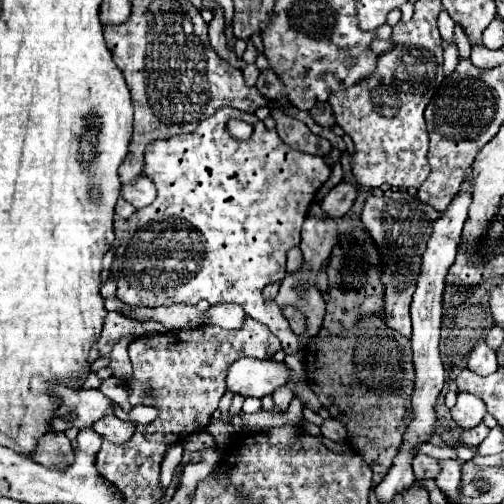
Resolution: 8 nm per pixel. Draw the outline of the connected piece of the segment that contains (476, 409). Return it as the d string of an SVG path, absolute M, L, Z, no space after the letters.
M459 392L457 396L457 404L451 410L451 416L455 420L455 424L459 428L475 428L477 424L481 424L483 416L487 414L485 410L485 402L481 402L481 398L467 394L467 392Z

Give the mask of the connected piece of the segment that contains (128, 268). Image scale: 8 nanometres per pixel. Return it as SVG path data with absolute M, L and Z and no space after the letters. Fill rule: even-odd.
M221 108L217 110L213 116L205 118L191 134L177 134L175 138L159 138L159 140L153 140L147 148L145 148L145 166L143 166L143 174L147 178L153 180L155 188L157 188L157 198L137 210L131 218L119 218L115 216L115 236L117 236L117 252L115 252L115 260L113 260L113 266L111 266L111 272L115 276L115 282L117 282L117 298L125 304L137 304L137 306L147 306L147 308L157 308L157 306L171 306L171 304L187 304L187 306L195 306L199 300L207 300L211 306L215 304L227 304L227 302L233 302L233 304L239 304L243 306L243 310L247 312L249 318L265 324L283 344L283 350L287 354L293 354L299 350L299 338L291 332L285 316L281 314L281 308L271 300L267 302L263 298L263 288L267 284L273 284L273 282L279 282L285 278L285 256L291 248L299 246L301 242L301 226L303 226L303 220L305 220L305 214L317 194L317 190L329 180L331 176L331 166L329 162L325 162L325 158L321 156L311 156L311 154L301 154L297 150L293 150L291 146L287 146L285 142L281 142L279 134L275 130L269 130L265 128L265 124L255 116L255 114L247 114L247 112L239 112L235 108ZM235 118L235 120L243 120L247 124L253 126L253 134L249 140L237 140L233 138L229 132L227 132L227 122Z

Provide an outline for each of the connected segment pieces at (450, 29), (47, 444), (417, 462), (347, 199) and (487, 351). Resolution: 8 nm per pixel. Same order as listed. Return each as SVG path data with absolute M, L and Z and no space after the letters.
M445 10L439 14L439 32L441 32L443 40L447 40L447 42L451 42L451 44L457 44L457 40L455 40L455 24L453 24L453 18L447 16Z
M49 432L39 440L35 462L51 468L51 470L65 470L65 466L73 464L73 448L65 434Z
M417 454L413 460L413 472L415 472L415 478L419 480L435 478L441 472L441 466L439 466L439 460L425 454Z
M343 180L325 196L325 200L321 202L321 210L329 214L329 218L341 218L351 210L357 198L357 192L359 188L353 182Z
M479 342L473 350L471 350L471 356L469 356L469 370L473 370L475 374L493 374L499 364L497 364L497 354L493 348L489 348L485 342Z

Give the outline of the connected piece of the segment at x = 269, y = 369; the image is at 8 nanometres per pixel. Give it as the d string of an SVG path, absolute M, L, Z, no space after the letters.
M241 358L227 372L227 390L241 396L271 396L279 386L289 382L289 368L275 360Z

